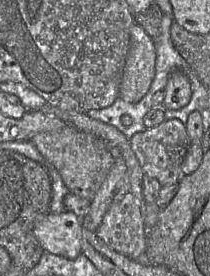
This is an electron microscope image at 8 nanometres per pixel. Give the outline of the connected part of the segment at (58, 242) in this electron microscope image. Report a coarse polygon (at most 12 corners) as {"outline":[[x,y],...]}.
{"outline":[[49,212],[34,234],[45,252],[82,253],[82,219]]}

